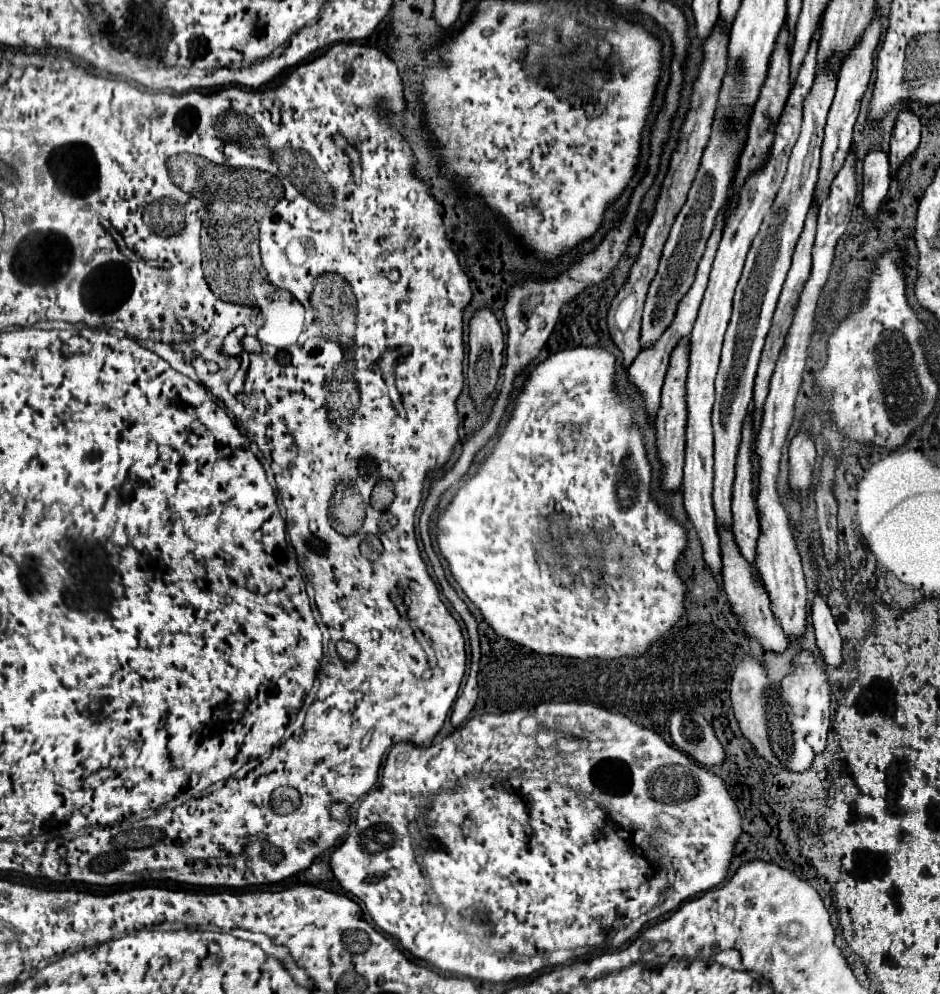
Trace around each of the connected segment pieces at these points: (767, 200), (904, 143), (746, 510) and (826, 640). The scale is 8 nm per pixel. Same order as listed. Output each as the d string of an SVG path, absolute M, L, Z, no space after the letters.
M819 28L817 34L813 38L813 44L807 52L805 64L801 66L797 84L793 88L793 92L787 98L785 110L779 118L779 124L775 126L775 142L771 148L771 156L769 162L765 164L765 168L753 176L747 178L745 186L741 188L741 200L737 210L733 212L731 220L725 226L715 262L713 262L713 270L711 270L711 278L709 278L709 286L705 290L701 308L699 308L699 316L695 320L695 328L691 332L691 354L689 354L689 374L687 374L687 426L685 426L685 438L687 438L687 448L685 448L685 476L683 476L683 506L687 512L689 522L693 524L699 540L701 540L701 548L703 548L703 560L705 566L711 570L715 582L719 588L723 588L723 572L721 572L721 546L719 546L719 534L715 528L715 520L713 520L713 502L711 502L711 490L713 490L713 430L711 430L711 408L713 408L713 400L715 400L715 374L719 368L719 358L721 358L721 344L723 344L723 336L727 330L727 324L731 320L731 310L733 310L733 296L735 296L735 288L737 282L741 278L743 266L745 266L745 258L747 252L763 224L763 216L765 212L769 214L769 208L773 206L773 200L781 188L781 182L785 178L785 170L787 170L787 162L793 150L793 144L797 142L797 136L801 132L801 122L803 122L803 102L805 96L809 96L811 86L813 86L813 78L815 78L815 50L817 50L817 36L819 36Z
M901 110L895 122L895 130L891 136L891 148L889 148L891 174L895 174L903 166L903 162L917 150L919 134L921 134L919 118L913 112Z
M749 404L749 416L745 420L741 452L737 458L737 480L733 484L733 534L741 550L741 556L747 562L755 560L755 548L759 538L759 520L755 512L755 500L751 494L753 484L751 484L751 464L749 464L751 410L753 410L753 404Z
M815 598L811 606L811 616L813 616L813 628L815 628L815 638L817 638L817 648L821 652L821 658L827 666L839 668L843 664L843 654L841 654L841 636L837 632L835 620L829 612L829 606L825 604L823 598Z

